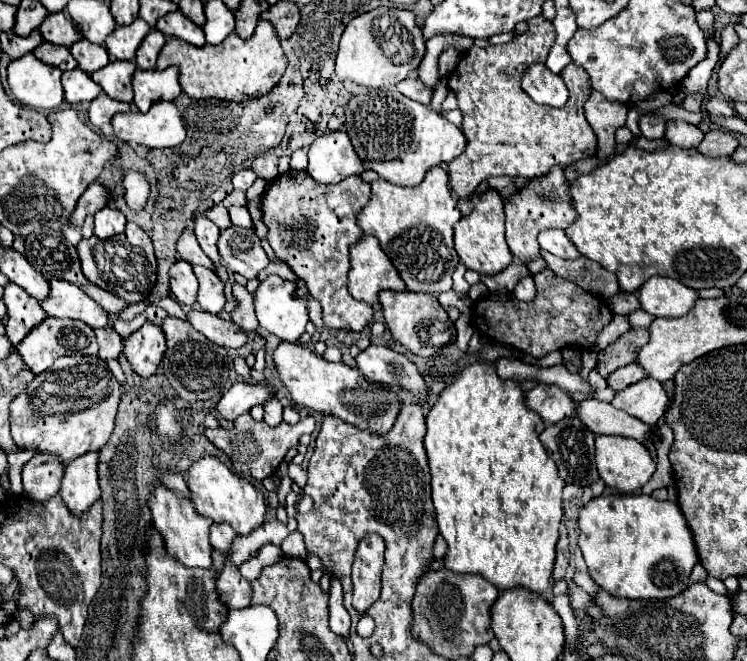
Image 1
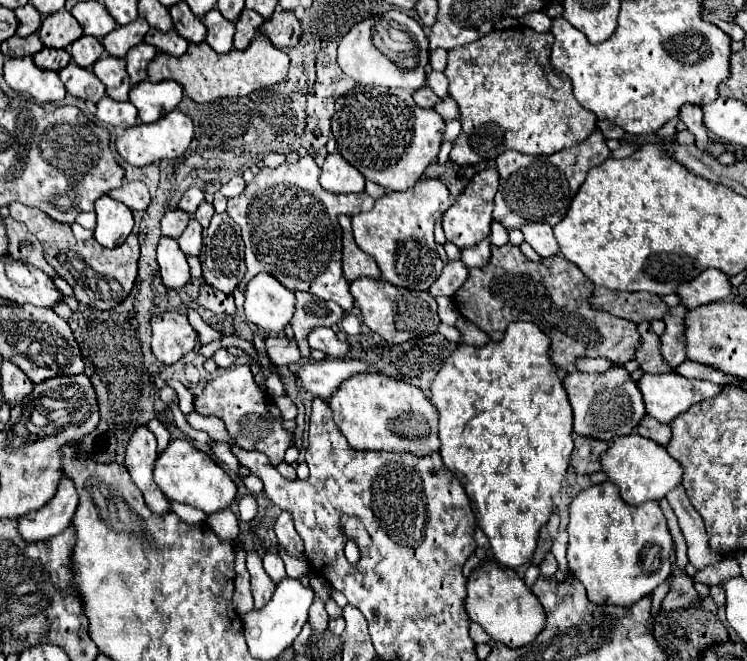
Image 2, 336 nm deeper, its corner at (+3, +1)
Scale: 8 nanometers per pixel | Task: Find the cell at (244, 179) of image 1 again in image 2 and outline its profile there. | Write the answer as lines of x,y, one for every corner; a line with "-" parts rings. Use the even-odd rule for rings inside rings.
237,175
237,177
233,177
231,181
227,181
227,183
221,187
221,193
223,193
225,197
237,197
243,189
245,189
245,181
243,181
241,175

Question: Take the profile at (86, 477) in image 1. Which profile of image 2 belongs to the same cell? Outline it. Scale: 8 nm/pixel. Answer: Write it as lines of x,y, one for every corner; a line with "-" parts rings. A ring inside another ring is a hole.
67,477
61,479
55,497
41,509
19,517
19,535
31,541
43,541
65,531
77,509
77,491

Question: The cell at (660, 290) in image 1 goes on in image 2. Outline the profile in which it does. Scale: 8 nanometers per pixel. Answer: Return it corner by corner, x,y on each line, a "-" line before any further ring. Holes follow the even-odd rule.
711,267
703,271
703,275
697,275
691,283
683,283
683,287
677,289
677,295
687,309
695,309
699,305
731,297
731,283
727,275

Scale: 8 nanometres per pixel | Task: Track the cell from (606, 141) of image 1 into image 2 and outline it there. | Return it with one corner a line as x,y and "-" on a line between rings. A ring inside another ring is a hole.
593,131
583,143
557,151
549,157
531,157
517,151
503,151
495,159
499,171
499,191
495,195
493,219
499,221
505,229
535,221
557,225
565,217
569,203
583,185
587,171
603,163
607,157
609,147
605,145
605,137
599,131

